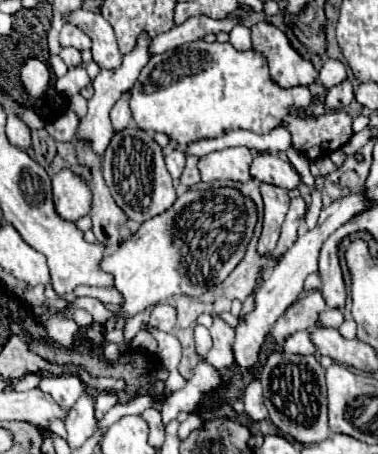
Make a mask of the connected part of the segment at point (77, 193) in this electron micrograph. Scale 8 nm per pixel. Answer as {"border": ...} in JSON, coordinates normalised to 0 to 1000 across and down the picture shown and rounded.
{"border":[[[161,374],[140,392],[140,449],[161,480],[198,489],[241,463],[235,410],[188,374]]]}

